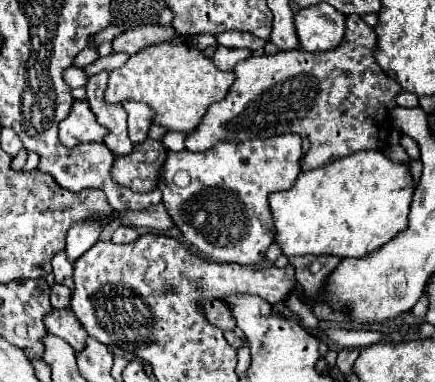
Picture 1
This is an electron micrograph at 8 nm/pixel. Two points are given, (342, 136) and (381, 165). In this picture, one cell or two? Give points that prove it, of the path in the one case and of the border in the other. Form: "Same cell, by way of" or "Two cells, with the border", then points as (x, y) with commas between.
Two cells, with the border (310, 169), (322, 167), (322, 165), (327, 165), (331, 160), (344, 158), (358, 151), (383, 150)

